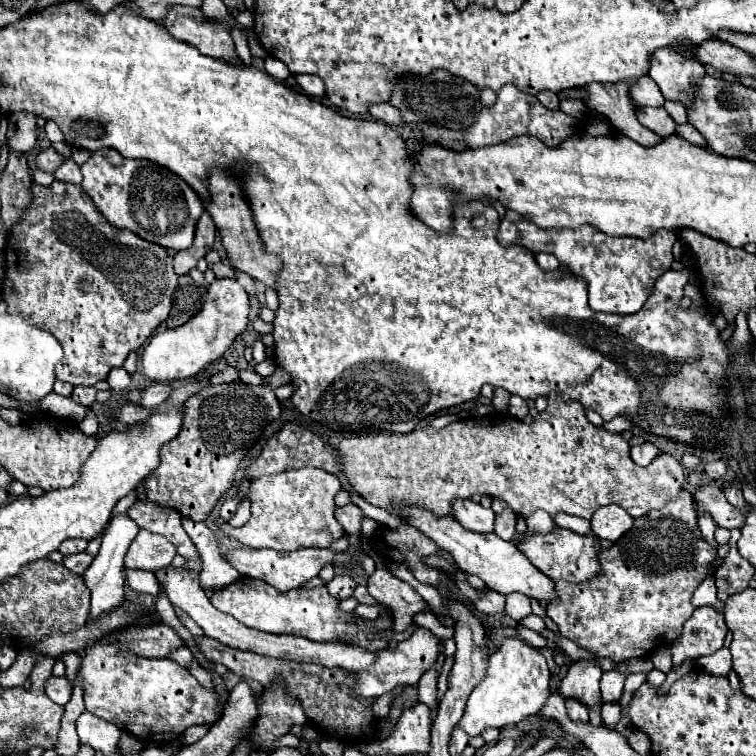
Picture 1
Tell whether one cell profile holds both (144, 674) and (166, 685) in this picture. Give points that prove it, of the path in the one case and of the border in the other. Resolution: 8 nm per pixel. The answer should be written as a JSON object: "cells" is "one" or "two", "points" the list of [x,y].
{"cells":"one","points":[[155,677]]}

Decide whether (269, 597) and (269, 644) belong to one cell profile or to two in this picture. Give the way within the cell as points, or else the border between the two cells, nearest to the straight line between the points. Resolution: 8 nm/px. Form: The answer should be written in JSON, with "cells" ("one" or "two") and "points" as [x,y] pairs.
{"cells":"two","points":[[210,599],[215,609],[228,613],[239,623],[259,631],[277,635],[298,635],[318,642],[341,640]]}

